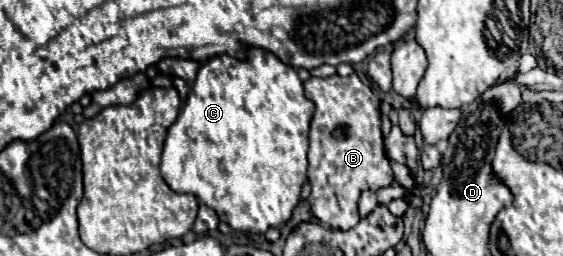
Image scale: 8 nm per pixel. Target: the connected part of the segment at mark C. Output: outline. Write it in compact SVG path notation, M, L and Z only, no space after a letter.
M248 48L244 60L232 58L232 56L214 56L214 58L206 60L200 66L196 82L192 84L192 88L188 92L188 98L182 104L182 110L180 110L176 122L168 128L168 134L166 134L166 140L164 140L162 162L160 162L162 176L174 192L194 194L208 208L216 210L220 220L228 222L234 230L264 234L270 226L280 226L284 222L288 222L290 216L292 216L292 210L296 208L296 204L300 200L300 190L302 190L302 184L306 182L306 168L308 168L308 160L306 160L306 154L308 154L308 126L310 126L312 114L314 114L314 102L310 102L304 96L304 88L302 88L302 80L298 78L298 72L292 66L280 62L272 52L266 52L266 50L260 50L260 48Z

